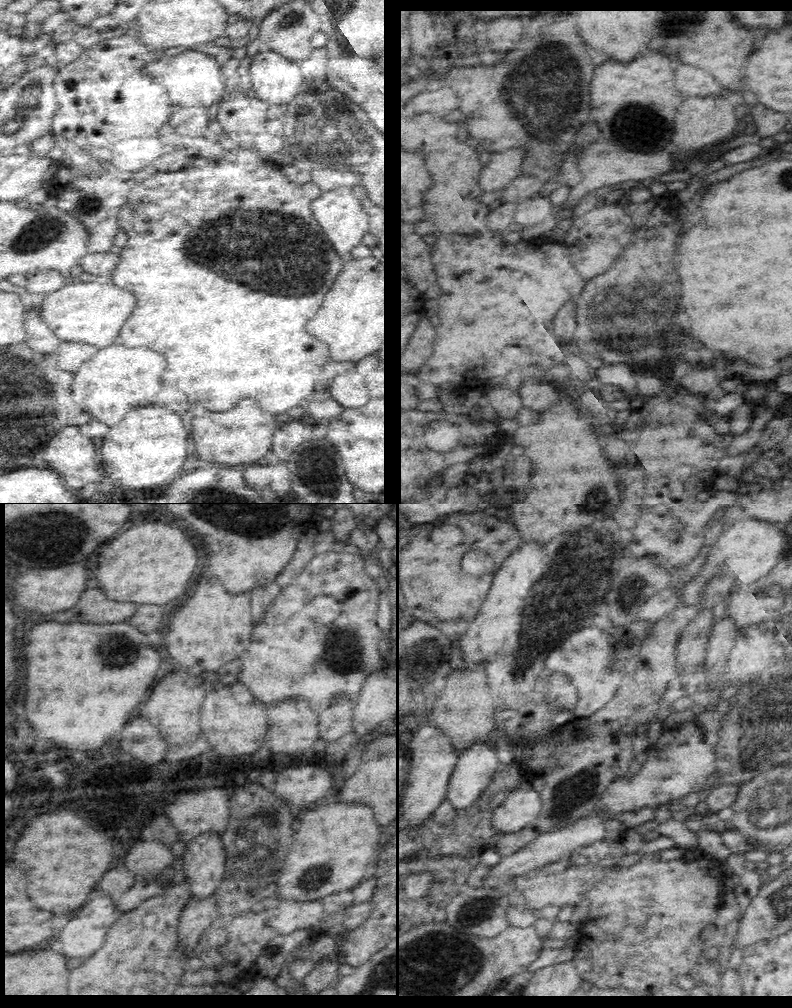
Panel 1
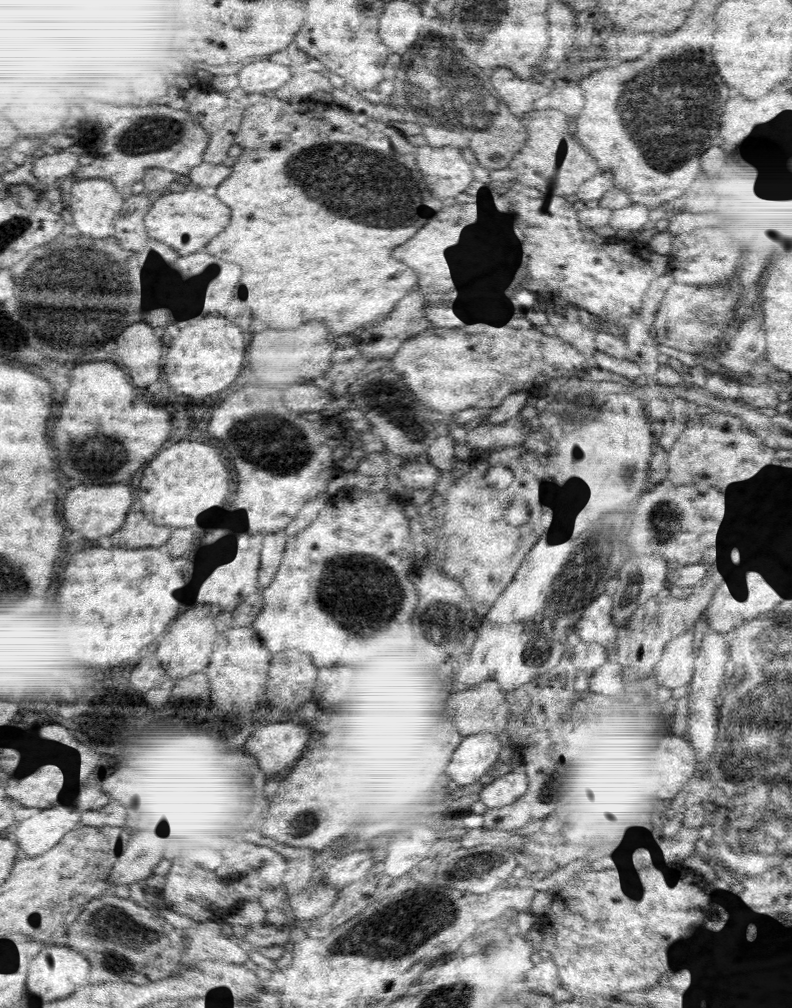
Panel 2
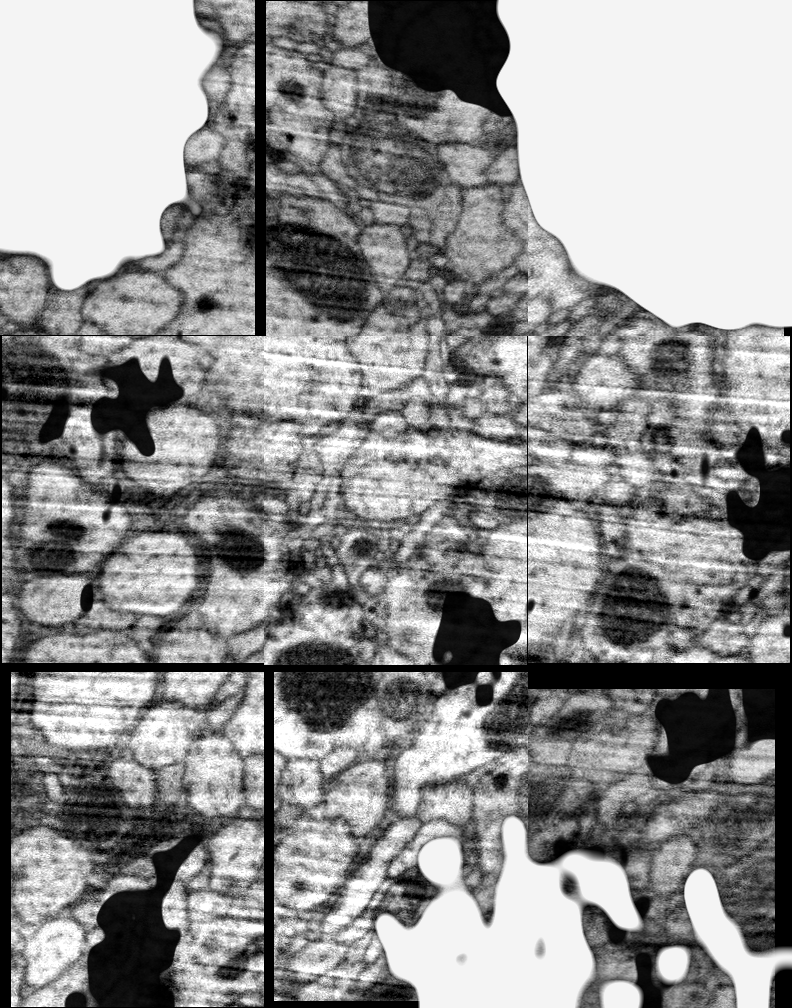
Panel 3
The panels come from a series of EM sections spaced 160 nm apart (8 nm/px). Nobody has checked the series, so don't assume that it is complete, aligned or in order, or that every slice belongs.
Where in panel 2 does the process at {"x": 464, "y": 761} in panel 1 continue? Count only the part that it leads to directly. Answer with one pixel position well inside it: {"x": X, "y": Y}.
{"x": 478, "y": 751}

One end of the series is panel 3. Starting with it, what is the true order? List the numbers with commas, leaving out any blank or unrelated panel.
3, 2, 1

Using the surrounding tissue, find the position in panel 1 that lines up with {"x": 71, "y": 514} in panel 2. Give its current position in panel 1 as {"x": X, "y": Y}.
{"x": 37, "y": 598}

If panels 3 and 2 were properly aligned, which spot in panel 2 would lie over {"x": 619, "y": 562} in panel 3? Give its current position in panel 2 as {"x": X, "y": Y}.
{"x": 658, "y": 479}

